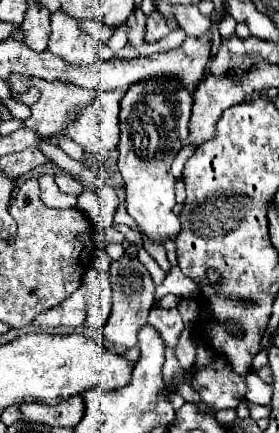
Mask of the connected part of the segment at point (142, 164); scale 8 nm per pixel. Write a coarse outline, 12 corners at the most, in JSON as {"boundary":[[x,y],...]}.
{"boundary":[[129,86],[119,112],[127,212],[155,242],[181,230],[171,162],[193,94]]}

